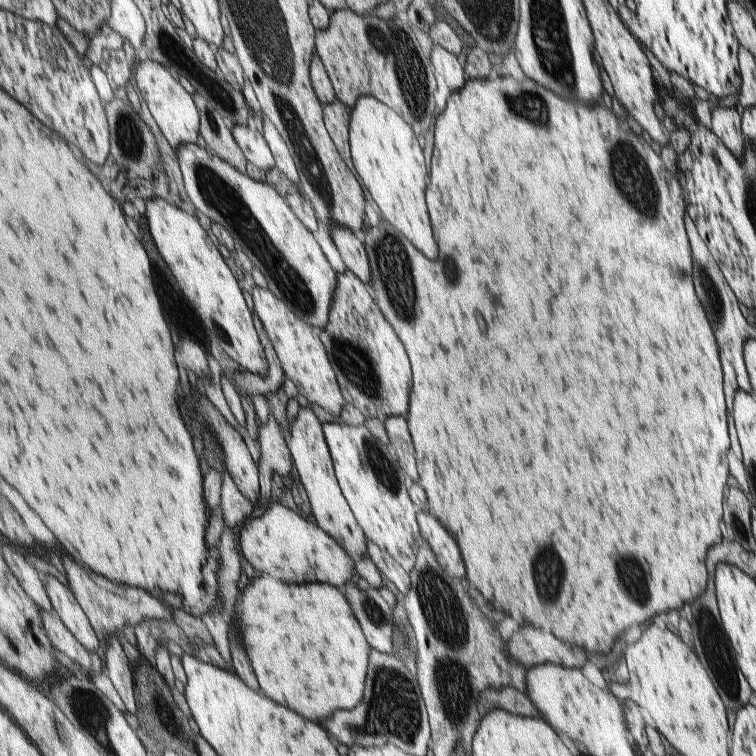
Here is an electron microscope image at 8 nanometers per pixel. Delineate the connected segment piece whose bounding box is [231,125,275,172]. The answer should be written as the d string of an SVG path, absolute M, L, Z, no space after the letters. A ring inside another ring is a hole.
M248 125L233 126L231 129L234 142L238 144L238 148L242 150L242 154L249 163L254 164L256 168L264 172L275 167L272 151L264 135L257 130L252 130Z

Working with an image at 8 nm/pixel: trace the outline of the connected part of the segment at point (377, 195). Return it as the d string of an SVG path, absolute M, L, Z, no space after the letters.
M360 96L350 112L349 142L355 174L363 188L374 198L372 204L378 208L380 218L399 230L422 254L428 254L428 258L438 258L438 246L432 234L425 196L426 188L430 186L432 162L428 162L428 150L424 150L424 137L420 132L414 132L414 126L410 126L392 108L382 104L380 99Z

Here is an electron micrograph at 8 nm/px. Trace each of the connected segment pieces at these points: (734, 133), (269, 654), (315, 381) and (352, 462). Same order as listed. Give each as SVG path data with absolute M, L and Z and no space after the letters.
M716 106L712 109L712 132L726 145L726 148L745 161L748 146L742 134L742 118L736 109Z
M268 574L252 580L236 602L233 623L262 690L272 700L292 706L292 710L298 710L310 720L326 718L336 708L350 710L360 704L364 698L370 646L347 596L338 588L320 582L288 584Z
M254 286L254 308L266 334L273 344L274 350L281 362L285 377L296 385L298 392L312 404L318 404L335 417L340 417L342 406L345 405L344 396L340 390L336 375L332 371L330 360L326 355L324 344L320 340L320 330L308 326L292 312L287 303L276 298L266 288Z
M325 423L324 434L334 459L339 486L367 539L386 550L404 570L414 569L423 538L417 523L418 510L409 495L412 482L400 468L392 444L376 440L365 425Z

